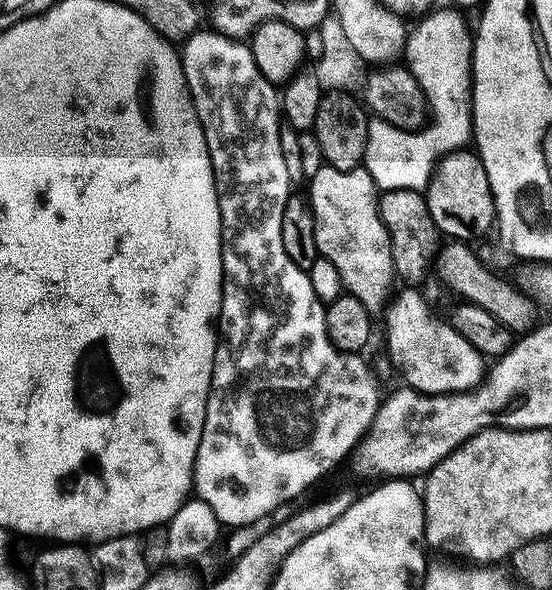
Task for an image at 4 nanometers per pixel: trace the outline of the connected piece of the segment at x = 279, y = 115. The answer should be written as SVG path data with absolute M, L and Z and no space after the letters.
M217 29L206 30L195 31L180 47L184 77L188 81L190 96L200 117L200 125L204 129L204 141L208 141L222 226L222 304L216 324L218 348L204 413L204 429L194 462L193 490L197 498L204 500L214 510L219 524L226 526L227 523L227 528L233 529L248 525L265 514L275 514L278 511L277 507L282 507L289 499L304 494L317 479L324 478L346 454L347 458L362 442L362 436L369 431L370 422L378 412L380 394L378 395L378 383L374 380L369 365L362 360L363 356L352 351L341 351L332 345L326 328L326 308L316 297L316 289L312 289L309 274L298 267L296 261L292 261L292 257L288 257L287 251L284 250L284 237L280 237L280 225L284 225L284 205L290 200L292 184L288 177L288 168L284 165L284 149L280 149L284 116L279 88L269 83L264 73L260 73L254 55L245 42L232 39L229 35L221 35Z

